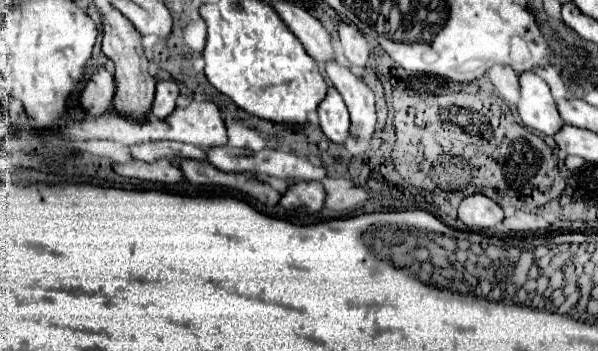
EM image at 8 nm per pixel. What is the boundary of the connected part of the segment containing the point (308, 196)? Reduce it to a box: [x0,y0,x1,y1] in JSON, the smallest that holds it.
[279,180,325,214]

